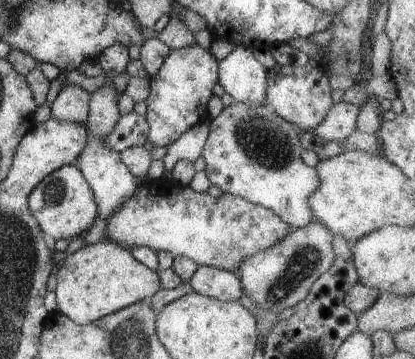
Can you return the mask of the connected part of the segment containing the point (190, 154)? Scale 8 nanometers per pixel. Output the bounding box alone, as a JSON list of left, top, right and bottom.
[163,119,209,170]

